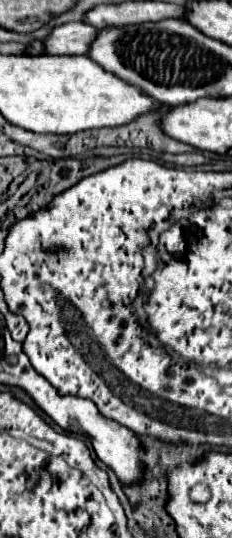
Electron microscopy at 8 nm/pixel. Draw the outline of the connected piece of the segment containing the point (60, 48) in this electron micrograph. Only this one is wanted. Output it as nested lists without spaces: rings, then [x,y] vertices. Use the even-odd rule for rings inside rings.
[[[71,22],[71,24],[63,24],[59,28],[55,28],[51,32],[51,36],[45,40],[47,46],[47,54],[53,56],[87,56],[91,50],[93,40],[97,38],[99,30],[91,24],[85,22]]]

